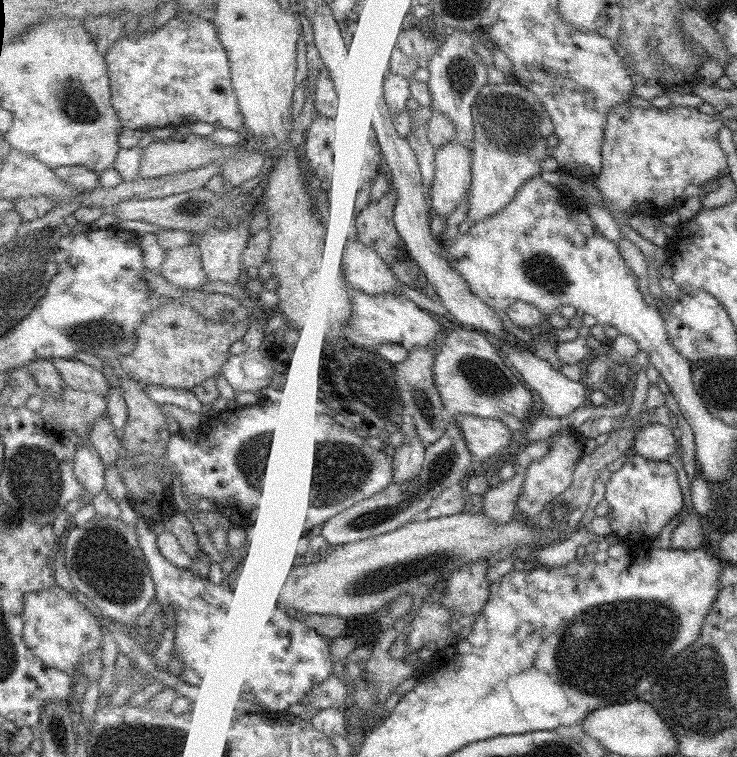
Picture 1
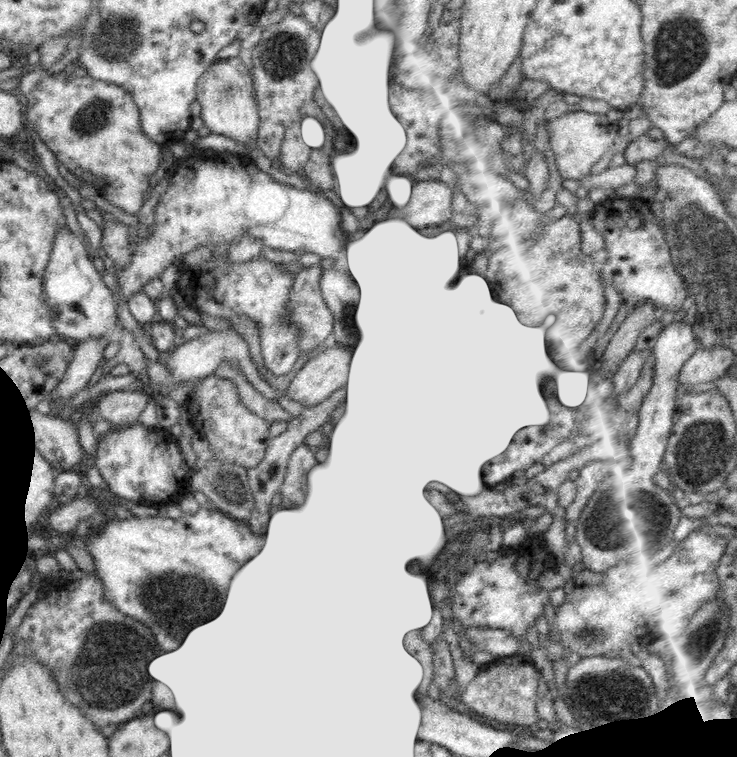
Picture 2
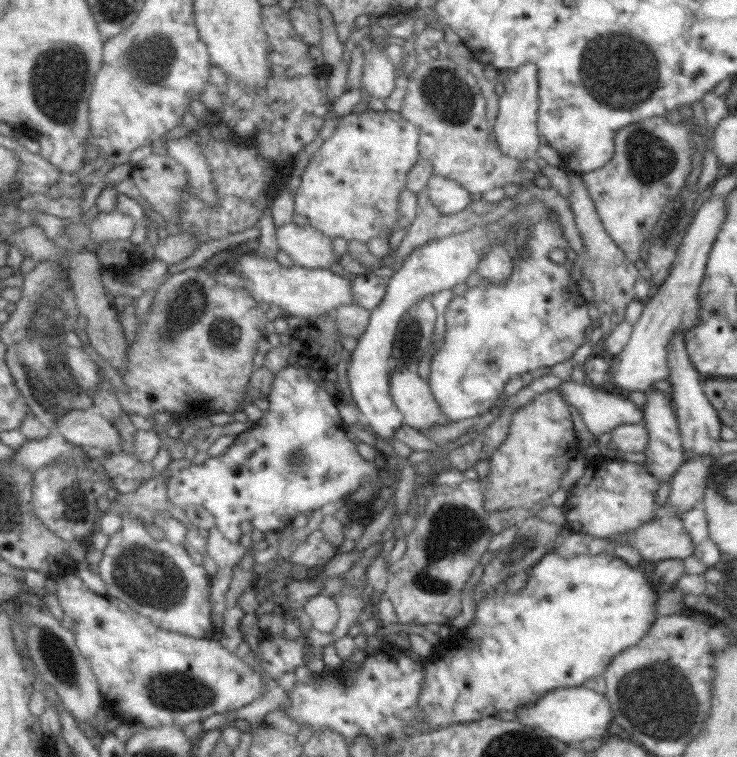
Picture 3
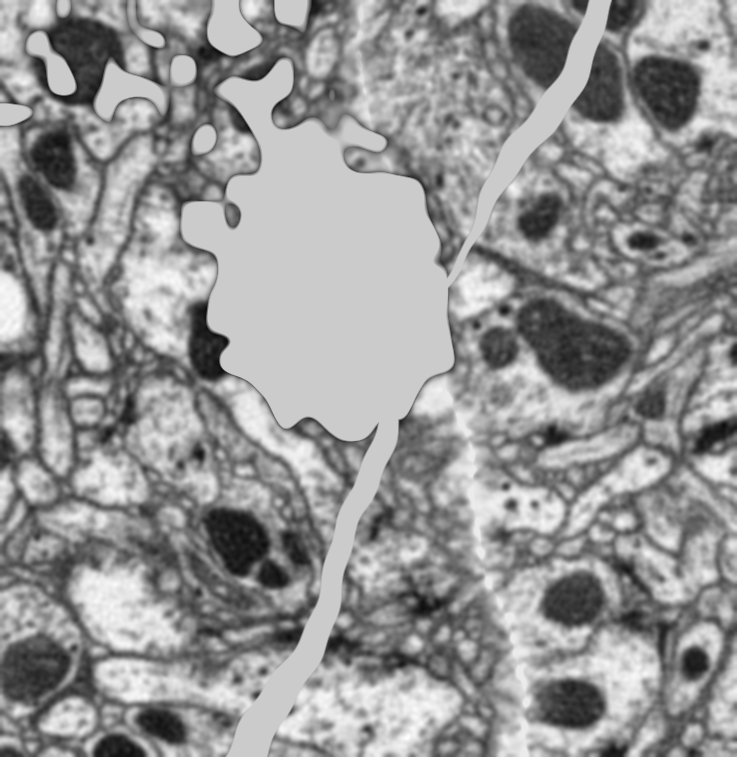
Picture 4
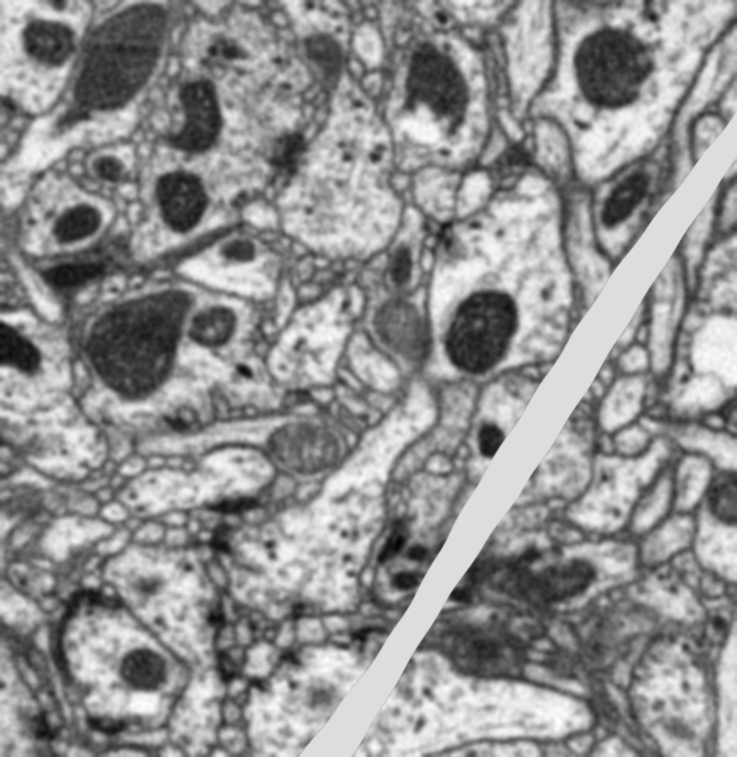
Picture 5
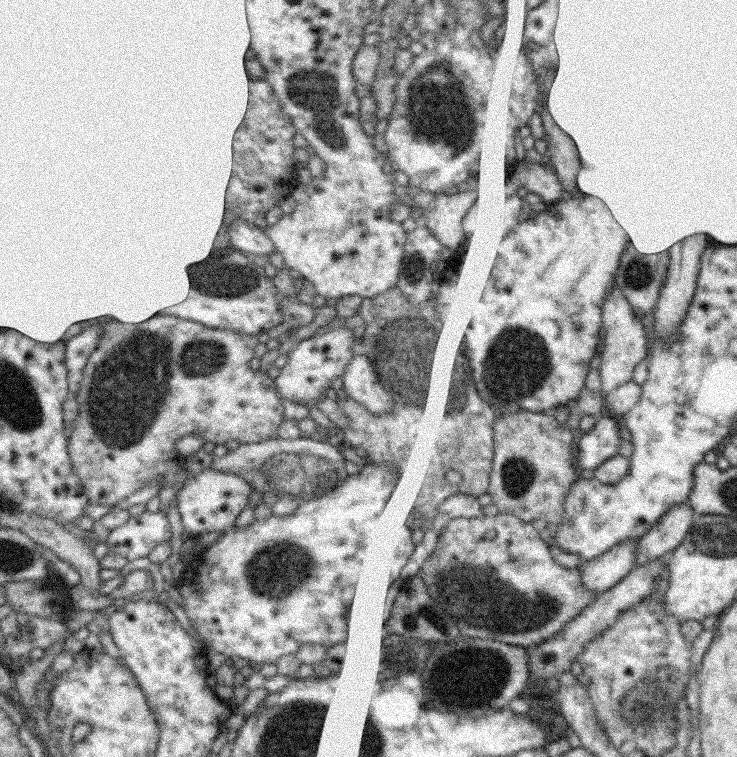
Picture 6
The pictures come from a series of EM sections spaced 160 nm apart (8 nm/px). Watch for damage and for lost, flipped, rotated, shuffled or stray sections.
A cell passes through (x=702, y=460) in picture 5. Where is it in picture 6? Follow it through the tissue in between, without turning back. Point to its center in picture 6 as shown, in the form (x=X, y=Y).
(x=671, y=528)

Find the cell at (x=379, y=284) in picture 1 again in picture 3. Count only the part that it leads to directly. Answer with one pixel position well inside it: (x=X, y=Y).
(x=309, y=248)

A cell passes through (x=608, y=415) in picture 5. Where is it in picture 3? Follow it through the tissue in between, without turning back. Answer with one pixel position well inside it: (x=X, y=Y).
(x=673, y=307)

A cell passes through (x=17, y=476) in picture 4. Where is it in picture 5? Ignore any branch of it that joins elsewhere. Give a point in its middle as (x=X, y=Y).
(x=677, y=531)

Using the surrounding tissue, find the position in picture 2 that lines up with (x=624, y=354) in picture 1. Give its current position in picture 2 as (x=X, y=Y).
(x=146, y=318)

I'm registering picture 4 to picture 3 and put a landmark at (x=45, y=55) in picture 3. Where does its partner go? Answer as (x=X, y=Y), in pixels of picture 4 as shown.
(x=681, y=79)

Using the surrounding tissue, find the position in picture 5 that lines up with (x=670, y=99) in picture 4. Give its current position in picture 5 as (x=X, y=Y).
(x=42, y=67)

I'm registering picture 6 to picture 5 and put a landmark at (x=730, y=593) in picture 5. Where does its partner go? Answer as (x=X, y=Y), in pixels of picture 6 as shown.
(x=714, y=618)

